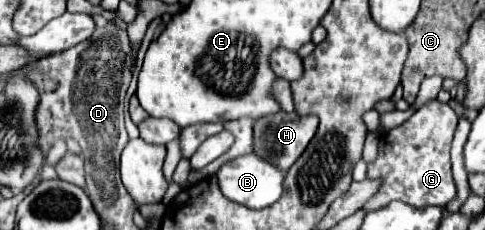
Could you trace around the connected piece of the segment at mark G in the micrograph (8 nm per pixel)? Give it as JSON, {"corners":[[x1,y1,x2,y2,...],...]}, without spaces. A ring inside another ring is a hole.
{"corners":[[438,99,422,105,408,121,394,127,380,139,378,159,368,165,370,179,382,179,380,193,368,201,366,211,380,209,388,205,388,201,404,201,414,207,442,205,446,207,452,199,456,199,456,183,452,179,450,165,450,145,456,131,458,115,448,103,440,103]]}

